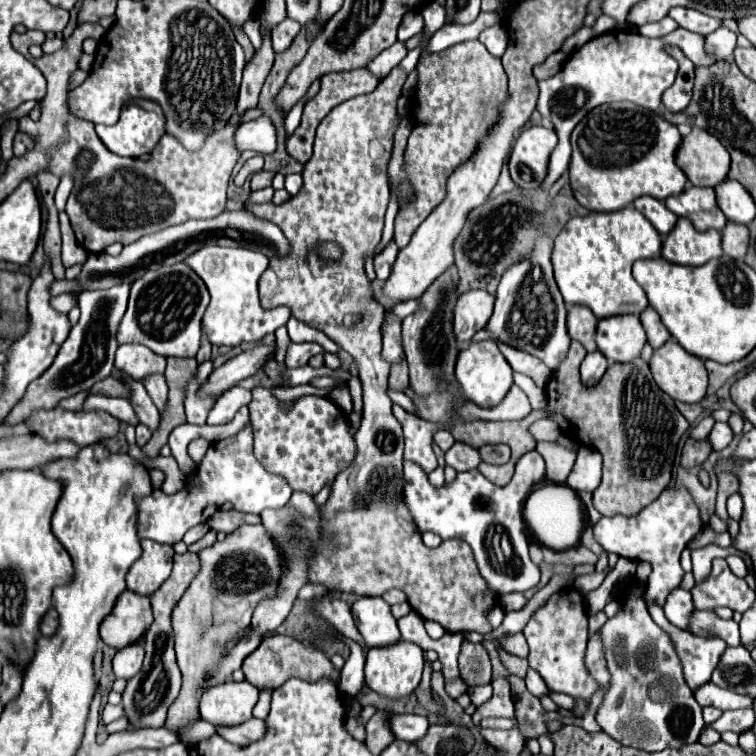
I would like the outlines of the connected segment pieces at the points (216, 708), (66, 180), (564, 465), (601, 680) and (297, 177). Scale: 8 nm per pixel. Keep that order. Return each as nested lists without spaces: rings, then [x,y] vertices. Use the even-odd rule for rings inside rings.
[[[226,681],[204,693],[204,701],[200,701],[200,715],[216,727],[234,727],[254,717],[252,709],[256,701],[258,689],[252,683]]]
[[[63,175],[60,178],[60,183],[54,195],[54,202],[58,211],[63,211],[65,209],[67,199],[72,191],[73,186],[74,182],[70,175]]]
[[[538,443],[536,451],[540,451],[540,455],[546,461],[546,479],[552,483],[566,483],[568,473],[572,471],[576,453],[568,453],[568,449],[564,449],[562,445],[556,443]]]
[[[598,633],[588,641],[584,665],[586,665],[588,673],[596,679],[598,685],[602,685],[602,687],[608,685],[608,671],[604,669],[604,651],[602,651],[602,641],[600,641]]]
[[[294,173],[285,176],[285,189],[289,192],[291,196],[294,196],[301,189],[303,179],[301,174]]]

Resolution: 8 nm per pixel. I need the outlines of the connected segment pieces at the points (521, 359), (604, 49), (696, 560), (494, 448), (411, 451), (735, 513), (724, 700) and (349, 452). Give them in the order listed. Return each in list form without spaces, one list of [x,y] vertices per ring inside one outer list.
[[[498,345],[498,347],[514,371],[520,371],[520,373],[532,377],[538,387],[544,387],[548,383],[548,377],[552,371],[540,359],[536,359],[528,353],[520,353],[518,349],[508,349],[508,345]]]
[[[682,27],[660,39],[648,39],[640,33],[616,29],[590,39],[582,49],[574,51],[568,57],[564,67],[554,77],[538,81],[540,97],[536,109],[542,117],[548,117],[554,123],[560,139],[558,147],[552,151],[548,177],[542,187],[550,187],[568,169],[572,153],[570,133],[576,123],[596,105],[612,101],[632,101],[652,111],[662,105],[662,93],[674,83],[678,72],[677,61],[666,52],[666,46],[669,45],[678,47],[696,65],[708,65],[708,53],[704,53],[704,37]]]
[[[706,545],[698,551],[692,551],[692,573],[694,573],[694,579],[696,583],[702,583],[708,575],[710,575],[710,563],[714,557],[726,557],[726,555],[738,555],[746,563],[748,572],[753,574],[752,560],[748,554],[739,551],[734,547],[722,548],[718,545]]]
[[[498,443],[498,445],[482,445],[478,449],[480,453],[480,459],[484,463],[492,463],[492,465],[502,465],[510,459],[510,447],[504,445],[504,443]]]
[[[394,405],[394,417],[400,421],[404,429],[404,461],[420,465],[424,473],[432,473],[438,467],[432,451],[432,433],[442,429],[442,425],[414,417],[400,405]]]
[[[738,493],[736,495],[730,495],[730,499],[728,499],[728,515],[734,521],[740,521],[740,517],[742,517],[742,501],[740,501],[740,495]]]
[[[708,681],[706,685],[700,685],[696,691],[694,691],[694,697],[698,701],[698,705],[712,705],[712,707],[718,707],[722,711],[726,709],[740,709],[744,705],[750,705],[750,699],[746,695],[738,695],[738,693],[732,693],[728,689],[722,689],[718,685],[714,685],[712,681]]]
[[[254,387],[248,409],[250,421],[256,429],[254,453],[258,461],[270,473],[282,475],[294,491],[316,495],[328,481],[334,481],[334,477],[344,471],[356,455],[356,443],[348,433],[346,415],[326,397],[300,397],[290,411],[284,411],[270,395],[270,389]]]

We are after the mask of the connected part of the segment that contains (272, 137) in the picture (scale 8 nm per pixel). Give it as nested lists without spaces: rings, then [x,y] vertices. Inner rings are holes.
[[[268,117],[242,123],[234,133],[234,145],[238,151],[252,149],[256,153],[272,153],[276,149],[276,131]]]

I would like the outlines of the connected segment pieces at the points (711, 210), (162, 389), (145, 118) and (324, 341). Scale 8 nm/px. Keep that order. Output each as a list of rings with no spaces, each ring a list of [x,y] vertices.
[[[690,185],[684,189],[684,193],[668,197],[666,207],[678,217],[690,219],[696,231],[722,231],[726,227],[726,217],[718,207],[716,193],[712,189],[700,189]]]
[[[150,373],[150,375],[142,377],[142,385],[146,387],[154,405],[158,409],[164,409],[164,401],[166,401],[166,395],[168,395],[168,385],[166,385],[166,379],[164,379],[164,373]]]
[[[130,99],[120,113],[120,121],[112,127],[108,125],[96,125],[96,133],[102,139],[102,143],[116,155],[124,157],[142,157],[148,155],[160,137],[166,133],[166,115],[162,107],[156,101],[150,99]]]
[[[290,317],[286,327],[288,327],[288,335],[290,335],[292,341],[314,341],[318,345],[324,345],[324,351],[328,351],[328,353],[338,353],[340,351],[340,345],[336,345],[330,337],[326,337],[324,333],[320,333],[316,329],[310,329],[308,325],[304,327],[304,323],[296,321],[294,317]]]

